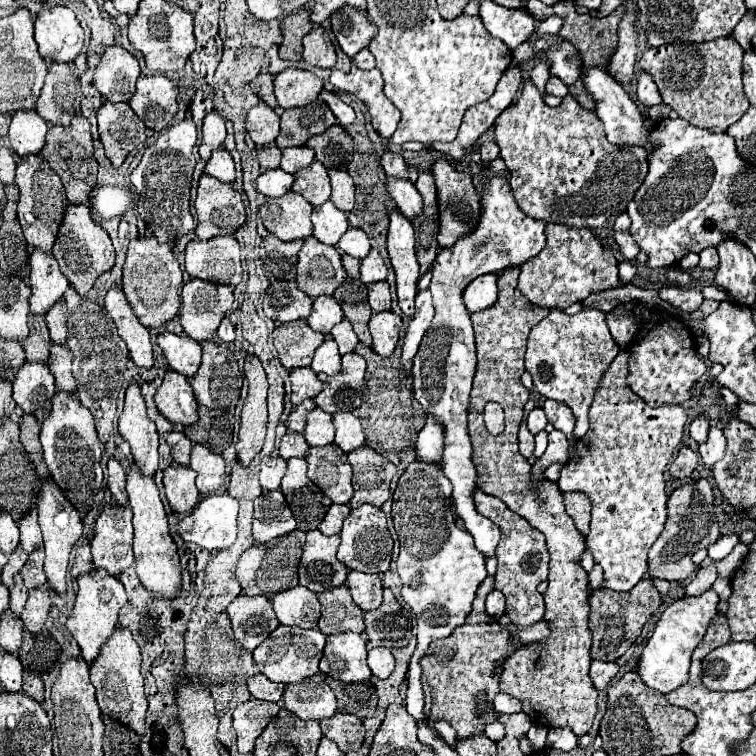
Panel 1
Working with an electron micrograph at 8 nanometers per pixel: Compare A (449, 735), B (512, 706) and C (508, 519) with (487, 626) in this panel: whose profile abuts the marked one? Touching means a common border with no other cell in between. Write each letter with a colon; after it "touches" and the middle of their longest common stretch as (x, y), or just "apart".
A: touches (449, 723)
B: touches (492, 704)
C: touches (526, 625)

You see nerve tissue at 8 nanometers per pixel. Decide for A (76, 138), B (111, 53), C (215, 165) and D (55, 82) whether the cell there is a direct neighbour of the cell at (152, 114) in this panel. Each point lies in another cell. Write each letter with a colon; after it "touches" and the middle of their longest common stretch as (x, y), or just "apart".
A: apart
B: touches (134, 89)
C: apart
D: apart

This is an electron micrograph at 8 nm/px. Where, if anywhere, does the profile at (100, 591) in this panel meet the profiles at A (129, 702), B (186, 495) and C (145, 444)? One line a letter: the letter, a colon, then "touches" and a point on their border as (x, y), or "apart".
A: touches (103, 643)
B: apart
C: apart

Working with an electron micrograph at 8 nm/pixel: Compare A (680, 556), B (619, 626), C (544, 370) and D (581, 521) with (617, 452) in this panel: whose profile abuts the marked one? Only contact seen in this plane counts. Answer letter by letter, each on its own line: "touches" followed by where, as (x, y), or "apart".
A: touches (658, 535)
B: touches (624, 591)
C: touches (593, 396)
D: touches (590, 507)

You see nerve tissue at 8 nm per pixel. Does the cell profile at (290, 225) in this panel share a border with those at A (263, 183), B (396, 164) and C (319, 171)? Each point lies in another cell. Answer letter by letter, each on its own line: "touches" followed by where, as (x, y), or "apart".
A: touches (279, 196)
B: apart
C: touches (303, 197)

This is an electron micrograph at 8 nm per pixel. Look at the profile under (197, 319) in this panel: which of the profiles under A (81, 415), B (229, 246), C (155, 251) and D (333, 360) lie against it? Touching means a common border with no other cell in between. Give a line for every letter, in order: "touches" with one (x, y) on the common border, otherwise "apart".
A: apart
B: touches (213, 281)
C: touches (180, 303)
D: apart

